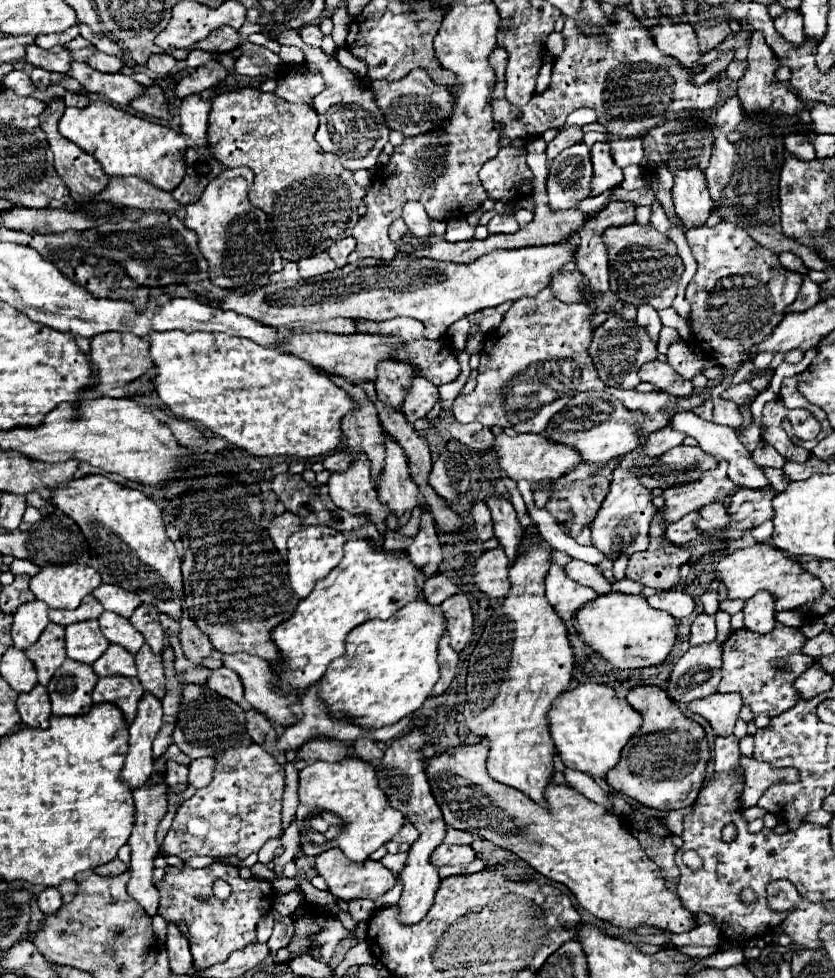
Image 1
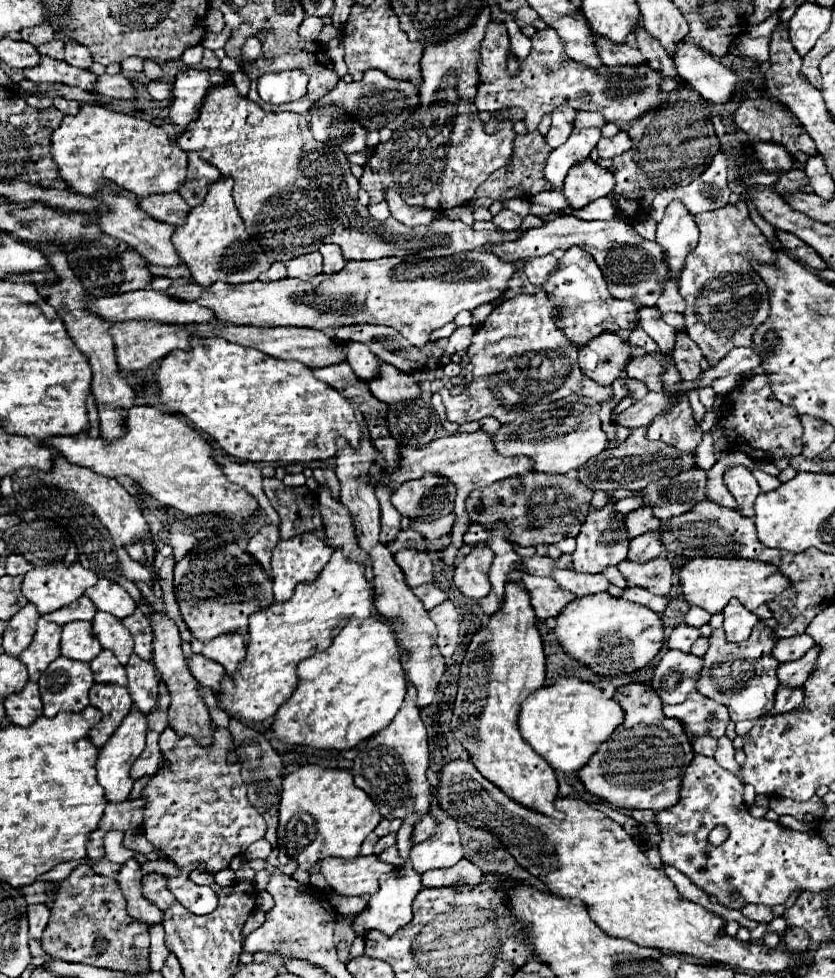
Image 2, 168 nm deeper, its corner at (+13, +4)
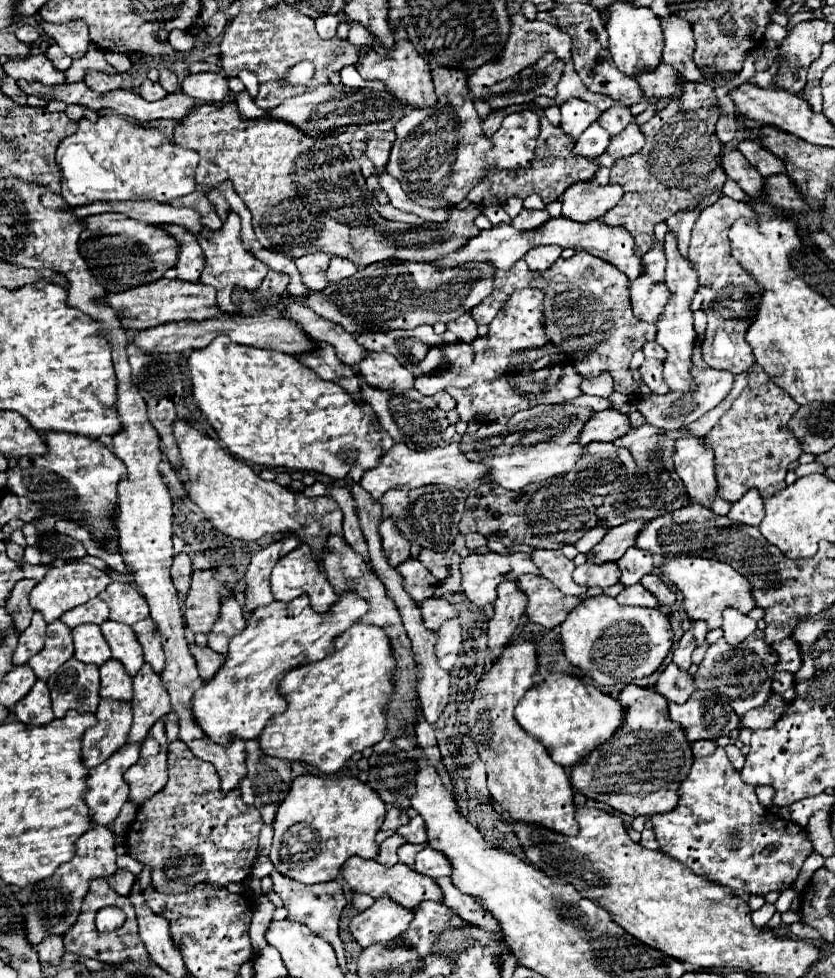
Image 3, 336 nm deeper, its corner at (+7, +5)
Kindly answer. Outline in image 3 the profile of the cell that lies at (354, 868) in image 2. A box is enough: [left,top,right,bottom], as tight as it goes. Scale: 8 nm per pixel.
[341,857,443,909]

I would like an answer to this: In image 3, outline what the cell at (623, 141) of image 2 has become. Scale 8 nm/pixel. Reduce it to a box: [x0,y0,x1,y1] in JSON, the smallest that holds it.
[607,123,645,159]

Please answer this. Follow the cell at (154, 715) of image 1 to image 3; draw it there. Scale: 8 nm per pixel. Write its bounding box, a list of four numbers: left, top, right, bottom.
[85,743,139,825]

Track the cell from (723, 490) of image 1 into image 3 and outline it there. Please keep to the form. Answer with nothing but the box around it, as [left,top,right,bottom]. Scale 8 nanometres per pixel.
[587,519,647,563]

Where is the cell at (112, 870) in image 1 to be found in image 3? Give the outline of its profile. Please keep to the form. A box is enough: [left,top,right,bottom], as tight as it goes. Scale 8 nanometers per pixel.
[107,869,135,895]

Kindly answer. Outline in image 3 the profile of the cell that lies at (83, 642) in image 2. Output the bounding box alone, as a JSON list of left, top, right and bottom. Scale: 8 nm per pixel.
[73,625,111,665]

